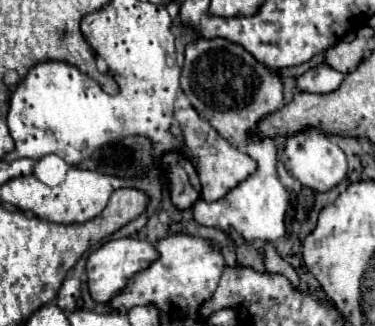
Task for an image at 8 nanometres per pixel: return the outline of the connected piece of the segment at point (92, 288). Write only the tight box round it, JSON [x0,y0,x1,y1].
[86,237,158,303]

